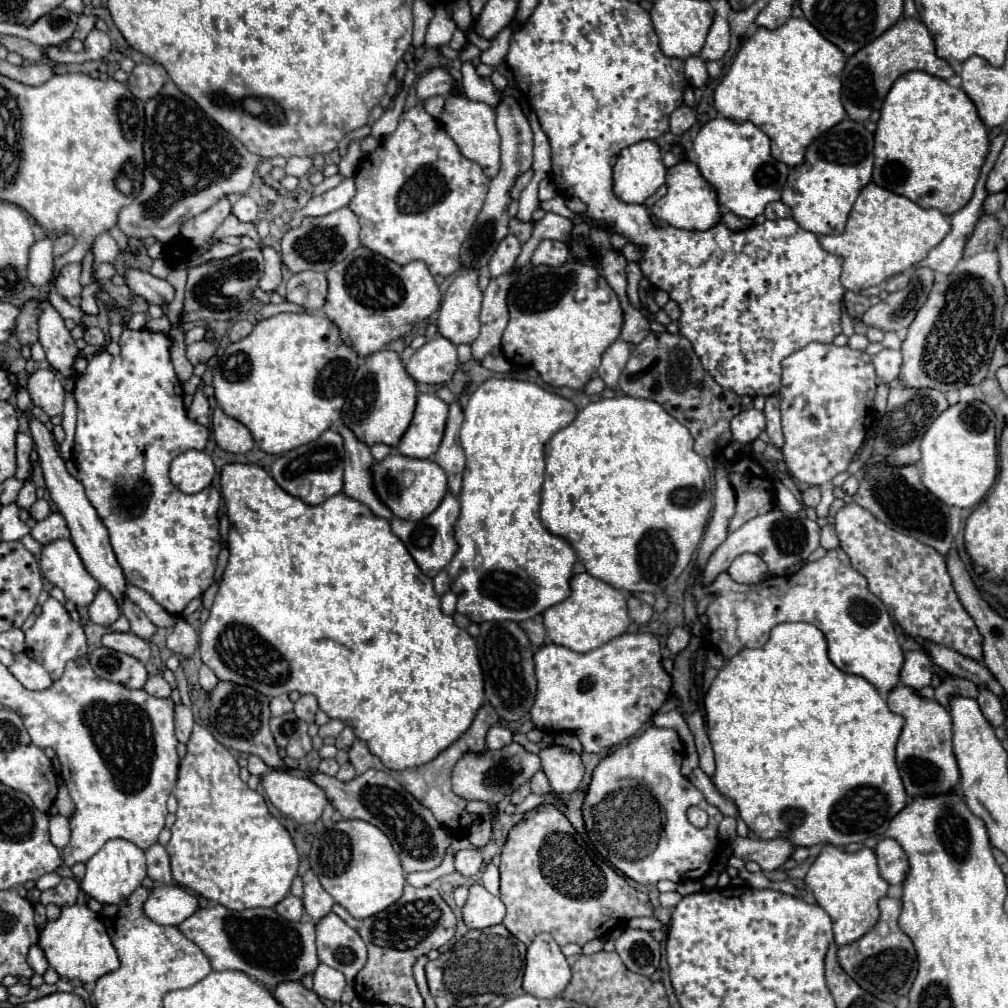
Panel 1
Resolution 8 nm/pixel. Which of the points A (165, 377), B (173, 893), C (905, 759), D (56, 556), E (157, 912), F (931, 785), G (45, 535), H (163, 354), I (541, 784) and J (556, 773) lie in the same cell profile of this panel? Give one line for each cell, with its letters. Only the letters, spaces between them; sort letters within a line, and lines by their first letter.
A H
B E
C F
D
G
I
J

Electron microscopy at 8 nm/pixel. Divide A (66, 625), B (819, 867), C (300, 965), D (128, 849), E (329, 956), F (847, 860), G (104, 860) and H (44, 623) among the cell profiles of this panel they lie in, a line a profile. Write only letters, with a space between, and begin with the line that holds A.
A H
B F
C
D G
E

